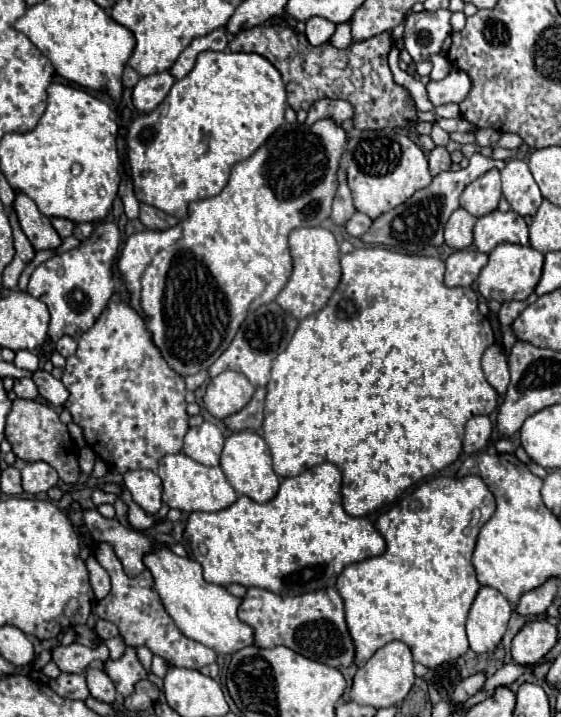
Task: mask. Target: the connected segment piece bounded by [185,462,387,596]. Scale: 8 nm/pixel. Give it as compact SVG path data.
M323 462L295 478L285 478L277 496L265 504L257 504L249 496L239 496L237 502L225 510L193 512L185 536L191 542L193 558L203 566L203 578L219 586L235 582L247 588L255 586L287 596L299 596L299 592L315 592L319 588L335 586L339 572L343 572L347 564L379 556L379 552L387 548L385 540L375 532L375 526L367 518L355 518L343 510L341 480L341 470L331 462Z

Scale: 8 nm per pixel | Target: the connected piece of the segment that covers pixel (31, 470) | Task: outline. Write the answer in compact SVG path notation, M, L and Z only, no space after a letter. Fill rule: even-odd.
M31 462L21 470L23 490L29 494L41 494L53 488L59 480L57 472L47 462Z

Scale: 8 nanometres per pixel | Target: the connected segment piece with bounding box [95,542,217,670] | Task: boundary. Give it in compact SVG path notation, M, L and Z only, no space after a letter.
M99 542L95 546L95 558L111 576L111 592L107 598L103 598L101 602L95 604L95 612L99 618L109 620L119 628L127 646L135 646L135 648L147 646L153 654L161 656L171 666L185 666L185 668L199 670L217 660L217 654L211 648L207 648L179 632L173 618L165 612L159 594L153 590L153 576L149 570L141 572L135 578L127 576L123 570L123 564L119 564L119 558L115 556L115 550L111 548L111 544L103 544L103 542Z

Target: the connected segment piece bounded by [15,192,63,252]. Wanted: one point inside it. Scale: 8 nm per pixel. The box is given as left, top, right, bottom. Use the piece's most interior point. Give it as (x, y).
(38, 228)

